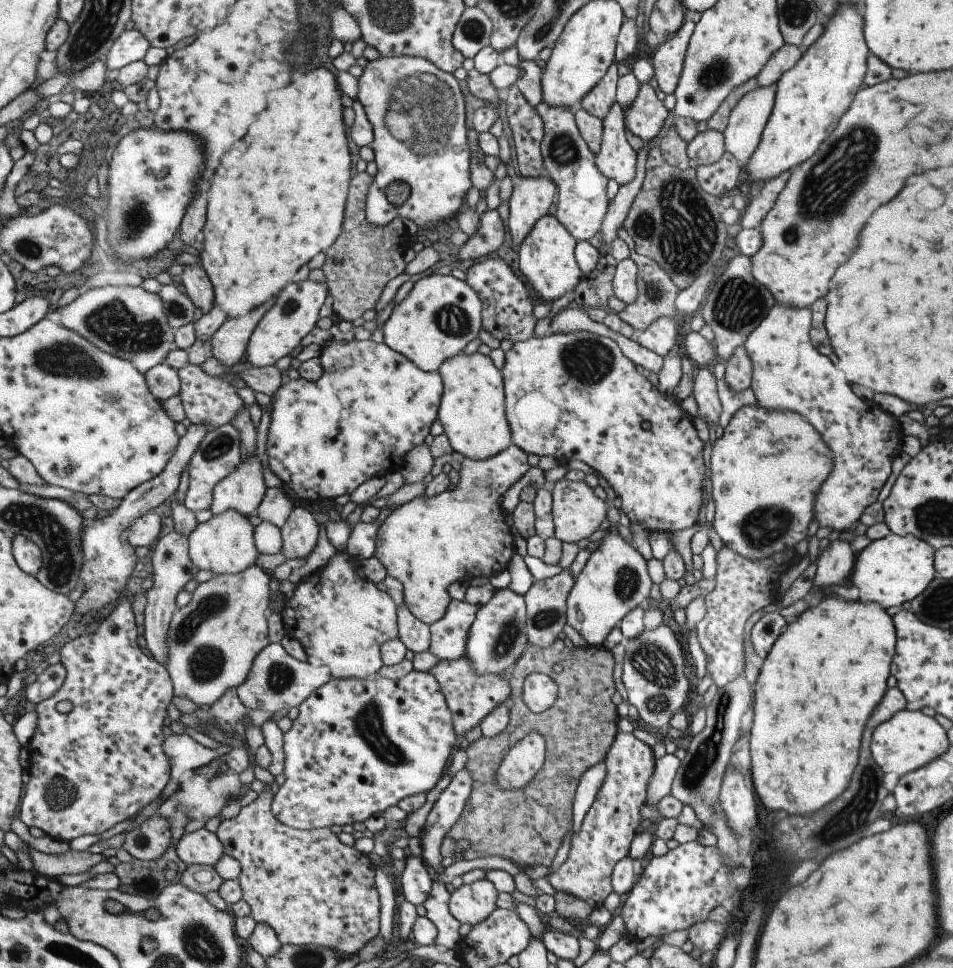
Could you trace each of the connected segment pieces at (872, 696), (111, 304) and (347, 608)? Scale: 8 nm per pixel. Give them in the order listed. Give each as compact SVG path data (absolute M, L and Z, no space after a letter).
M838 595L822 598L822 602L814 608L796 615L789 620L786 630L780 634L780 638L774 642L768 658L764 659L762 670L758 674L758 680L755 683L754 696L754 722L750 731L750 756L752 757L753 787L755 794L762 800L762 804L768 810L786 810L790 814L808 814L814 810L820 810L826 806L830 800L834 800L838 794L842 794L852 778L852 772L858 762L858 752L860 752L860 740L862 740L862 730L866 726L868 716L872 710L880 704L888 690L887 680L891 676L891 666L895 656L895 647L897 636L893 618L888 615L886 609L876 603L862 603L859 600L848 602Z
M99 286L82 290L81 294L68 306L57 307L55 312L48 314L51 322L64 326L67 330L82 336L86 341L94 344L99 350L107 354L128 360L134 364L136 370L142 374L153 369L154 366L163 363L166 356L176 350L173 328L166 320L162 302L158 294L152 294L138 286Z
M346 551L334 554L326 566L302 584L296 585L294 594L285 600L281 612L285 636L298 640L306 652L307 662L314 667L326 667L333 679L364 679L377 676L384 665L380 658L382 644L392 638L399 638L396 604L387 592L382 592L374 582L358 574L357 567L358 562Z

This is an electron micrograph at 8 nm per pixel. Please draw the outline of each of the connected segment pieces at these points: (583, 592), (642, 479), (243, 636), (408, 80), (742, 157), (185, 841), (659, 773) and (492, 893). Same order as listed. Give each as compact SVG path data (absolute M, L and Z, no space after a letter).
M608 529L600 546L589 554L588 562L575 576L575 584L566 600L567 624L578 631L588 645L602 647L610 630L618 627L630 610L650 599L652 585L644 556L634 544L624 542L617 530Z
M580 330L554 332L547 336L532 336L527 340L514 342L514 346L505 353L505 362L501 374L504 380L506 418L510 424L512 443L515 446L524 450L528 455L553 456L563 464L571 460L579 460L592 467L598 475L604 477L607 484L610 484L610 488L616 492L617 498L622 500L619 510L630 518L631 524L642 522L642 526L646 526L647 530L660 533L695 527L695 523L700 520L699 514L704 500L702 490L704 490L704 479L706 478L706 462L704 462L703 442L698 437L693 419L682 410L680 402L672 395L666 396L661 394L658 388L654 388L649 380L636 370L635 365L622 353L616 342L610 338Z
M248 566L242 574L216 575L194 590L192 600L184 608L178 608L170 620L166 634L166 668L173 686L173 695L188 698L198 707L212 706L226 690L237 690L246 682L254 658L270 644L267 614L270 602L272 573L260 566Z
M379 56L368 62L362 76L355 81L354 96L372 125L374 141L370 147L378 168L366 198L366 218L380 227L392 220L407 218L428 231L457 215L473 186L470 178L472 154L466 138L465 102L459 80L421 57Z
M776 85L748 92L734 106L724 130L725 150L744 168L754 154L775 104Z
M200 828L191 834L184 834L176 844L176 854L179 862L188 865L214 864L225 854L222 842L218 840L215 833L209 832L206 828Z
M666 754L655 761L654 774L646 788L646 805L658 806L658 802L671 795L672 784L681 761L675 754Z
M487 879L462 884L450 896L450 914L461 924L474 927L486 920L497 908L498 894L496 886Z

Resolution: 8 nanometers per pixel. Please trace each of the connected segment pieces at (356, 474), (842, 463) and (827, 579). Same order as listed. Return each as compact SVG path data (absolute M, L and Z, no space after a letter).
M372 340L352 341L351 343L329 342L322 348L319 356L323 374L317 382L308 382L304 378L286 382L275 394L272 407L268 408L272 413L270 428L268 428L268 443L266 446L266 460L270 470L282 481L282 485L290 488L300 500L318 503L322 500L333 501L339 496L354 493L358 486L364 484L374 476L385 475L387 472L401 471L404 467L404 459L414 446L424 443L426 436L430 434L430 427L437 419L437 413L443 394L443 382L438 371L425 372L417 368L406 356L391 350L385 343L376 344Z
M775 304L770 313L758 324L746 340L745 350L750 356L753 368L752 391L757 405L766 412L796 412L800 414L821 435L824 444L831 452L834 465L826 480L822 482L814 498L814 523L818 527L827 527L833 531L843 532L860 521L861 515L871 504L878 501L878 496L892 473L892 463L902 452L898 432L882 430L878 426L872 406L861 400L852 392L846 382L846 376L836 370L830 358L822 356L813 346L810 337L812 321L811 308L790 308Z
M840 539L831 542L826 550L820 552L814 576L814 587L817 587L820 596L823 587L839 584L840 580L852 573L854 553L850 543Z

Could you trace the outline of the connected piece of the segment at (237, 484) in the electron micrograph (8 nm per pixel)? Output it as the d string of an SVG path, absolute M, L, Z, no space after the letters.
M256 451L244 458L237 470L226 476L214 489L210 510L214 516L234 510L251 518L268 487L264 482L264 470Z

